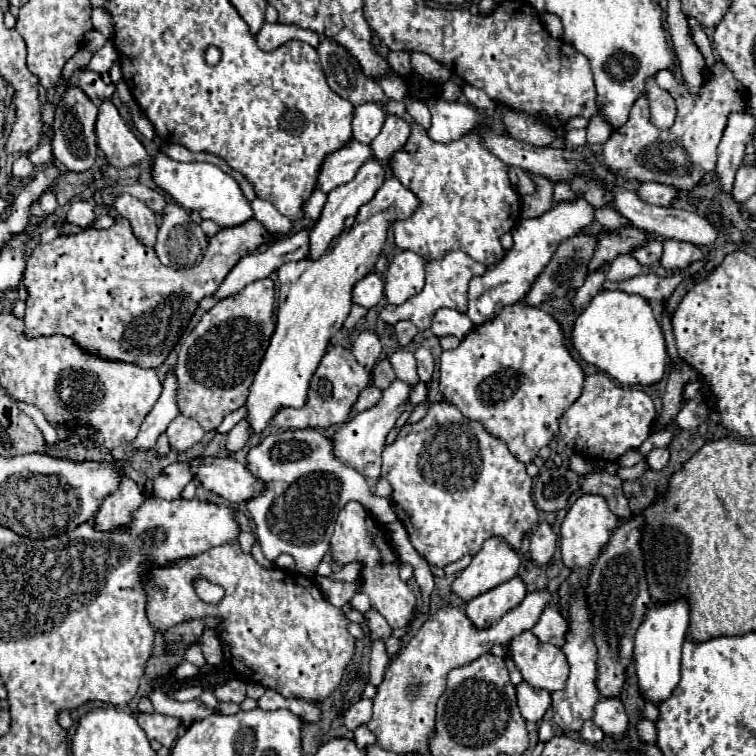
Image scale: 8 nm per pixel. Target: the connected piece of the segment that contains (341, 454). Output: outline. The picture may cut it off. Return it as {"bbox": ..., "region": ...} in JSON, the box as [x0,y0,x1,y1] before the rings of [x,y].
{"bbox":[329,381,411,479],"region":[[[393,381],[385,391],[383,391],[383,397],[381,401],[367,409],[367,411],[361,411],[357,413],[351,421],[343,423],[329,439],[333,443],[333,455],[343,461],[345,465],[351,465],[355,471],[359,471],[363,477],[369,477],[369,479],[379,479],[379,473],[381,473],[381,453],[383,453],[383,447],[385,447],[385,437],[387,433],[395,427],[395,421],[397,417],[403,413],[405,405],[407,405],[407,399],[409,399],[409,391],[411,387],[405,385],[403,381]]]}

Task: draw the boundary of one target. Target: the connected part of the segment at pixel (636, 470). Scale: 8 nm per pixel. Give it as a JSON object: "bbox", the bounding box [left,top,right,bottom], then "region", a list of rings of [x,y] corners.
{"bbox":[617,461,647,481],"region":[[[641,461],[641,463],[633,465],[633,467],[619,467],[619,469],[617,469],[617,475],[619,475],[621,479],[635,481],[635,479],[639,479],[641,473],[645,473],[645,471],[647,471],[647,465],[645,465],[645,461]]]}

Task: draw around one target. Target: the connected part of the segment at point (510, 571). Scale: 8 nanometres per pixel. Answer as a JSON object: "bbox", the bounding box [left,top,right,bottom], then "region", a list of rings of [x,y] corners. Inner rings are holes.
{"bbox":[451,537,519,601],"region":[[[491,537],[473,557],[469,567],[453,579],[451,591],[469,601],[515,577],[519,565],[519,553],[515,549],[509,549],[501,537]]]}

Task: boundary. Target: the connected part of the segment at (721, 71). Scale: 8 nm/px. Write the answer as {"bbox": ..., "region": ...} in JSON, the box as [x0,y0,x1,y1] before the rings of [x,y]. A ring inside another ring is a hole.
{"bbox":[603,63,747,191],"region":[[[715,63],[715,67],[707,73],[707,81],[699,89],[699,95],[687,93],[689,89],[675,77],[669,77],[667,71],[659,73],[657,79],[669,79],[669,87],[675,89],[675,95],[681,95],[673,127],[659,129],[651,125],[649,103],[642,95],[631,108],[629,121],[611,133],[609,141],[603,145],[605,165],[609,171],[627,181],[657,181],[689,191],[715,169],[717,145],[727,125],[727,115],[747,107],[747,91],[723,63]]]}

